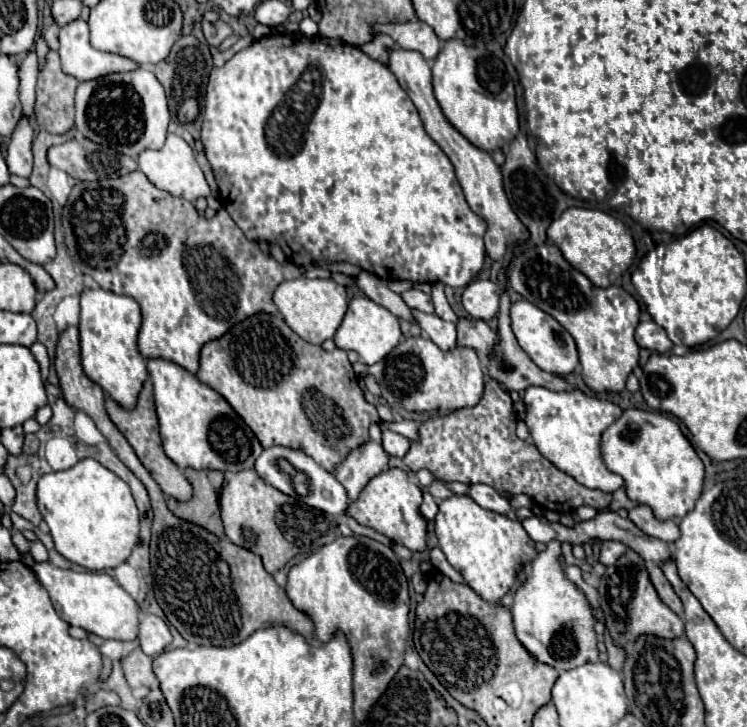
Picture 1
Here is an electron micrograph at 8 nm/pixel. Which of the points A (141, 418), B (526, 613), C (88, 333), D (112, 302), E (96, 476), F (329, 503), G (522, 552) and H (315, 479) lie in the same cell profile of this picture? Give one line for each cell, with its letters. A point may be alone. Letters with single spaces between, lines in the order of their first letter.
A
B
C D
E
F H
G

